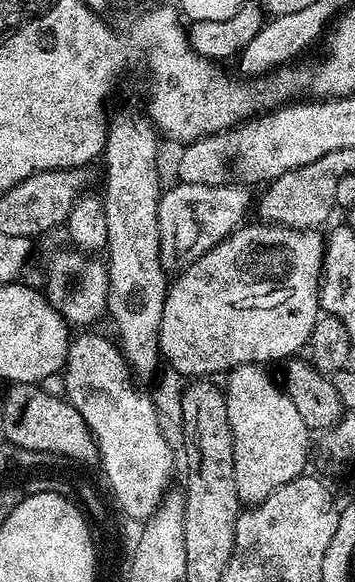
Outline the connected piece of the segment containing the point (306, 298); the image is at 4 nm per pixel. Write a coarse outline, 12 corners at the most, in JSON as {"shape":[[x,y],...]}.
{"shape":[[243,223],[169,282],[158,348],[206,379],[320,315],[317,228]]}

